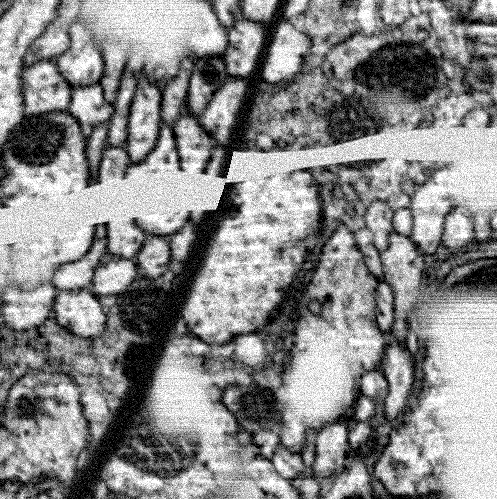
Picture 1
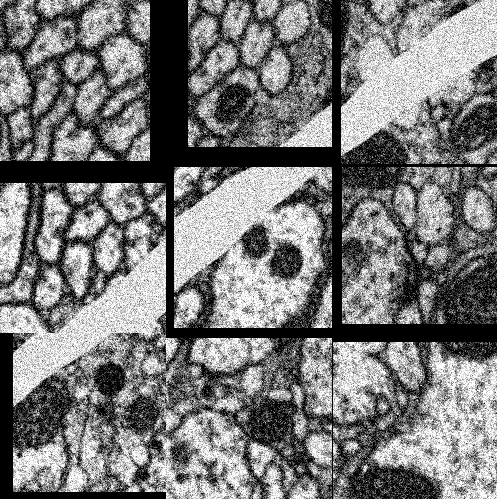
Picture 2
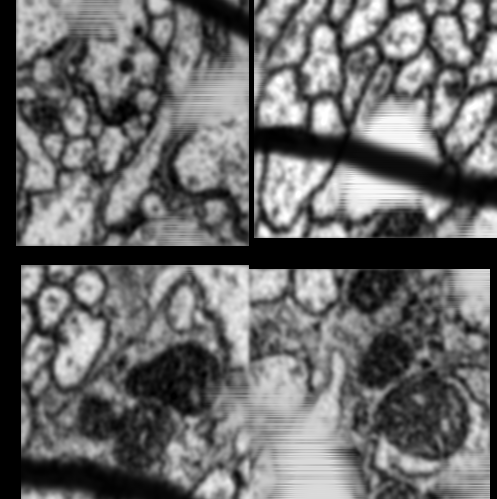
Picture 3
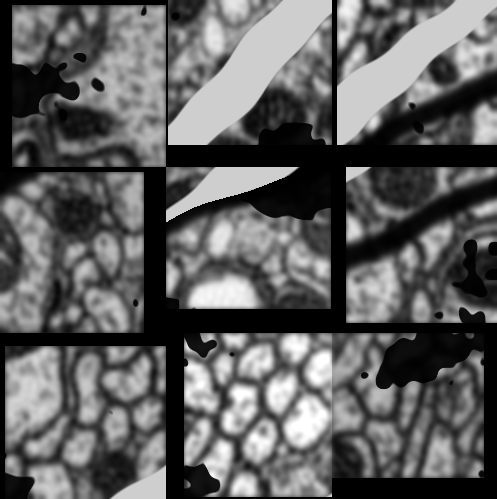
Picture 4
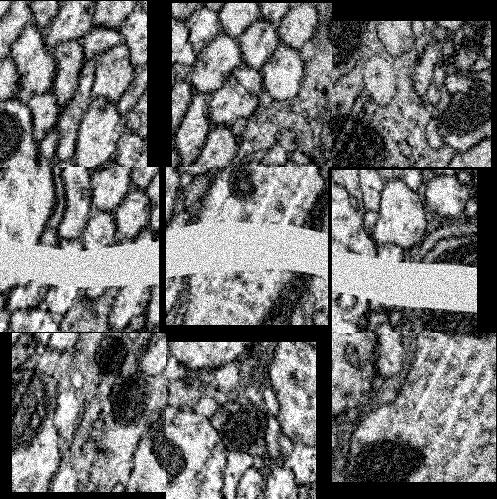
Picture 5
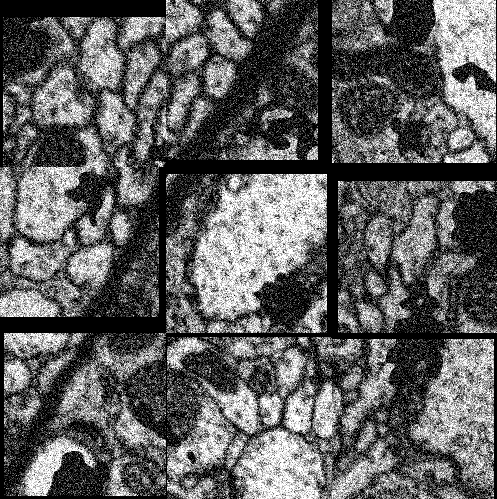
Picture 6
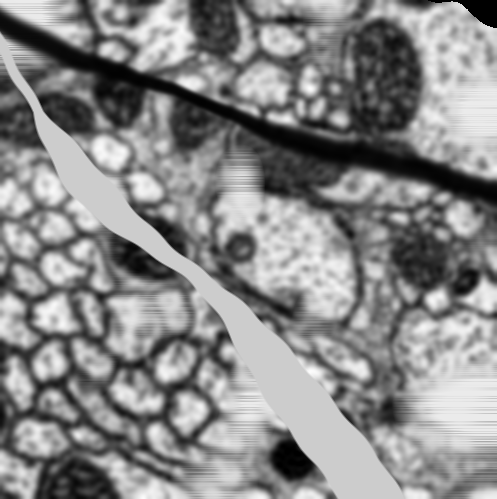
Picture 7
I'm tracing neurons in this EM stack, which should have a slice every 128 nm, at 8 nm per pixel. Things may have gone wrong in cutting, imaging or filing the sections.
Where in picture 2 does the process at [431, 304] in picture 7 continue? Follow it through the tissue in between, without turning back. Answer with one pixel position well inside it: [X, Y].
[259, 456]

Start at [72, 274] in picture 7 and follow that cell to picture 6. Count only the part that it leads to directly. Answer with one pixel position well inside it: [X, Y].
[245, 7]

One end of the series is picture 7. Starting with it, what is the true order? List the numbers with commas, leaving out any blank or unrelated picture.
7, 2, 5, 4, 1, 3, 6

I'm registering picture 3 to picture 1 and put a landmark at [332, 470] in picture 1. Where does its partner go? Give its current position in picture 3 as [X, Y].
[107, 173]

